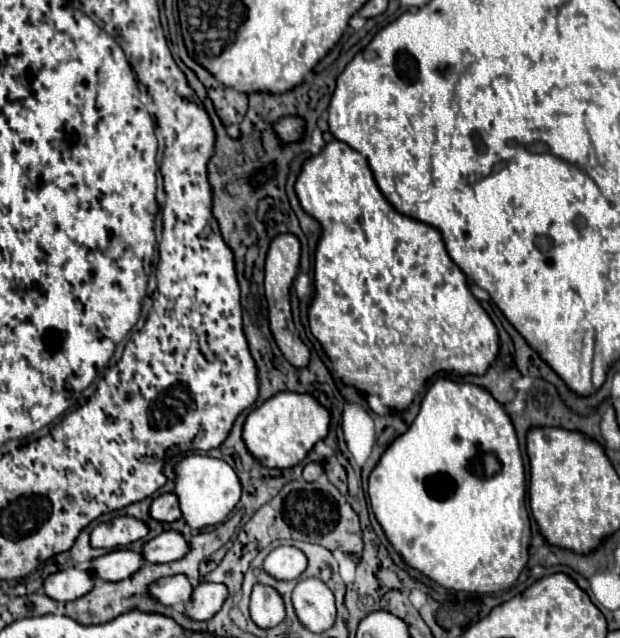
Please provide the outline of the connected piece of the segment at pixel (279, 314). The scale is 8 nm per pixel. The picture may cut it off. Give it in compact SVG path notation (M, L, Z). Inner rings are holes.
M281 234L269 246L267 262L265 262L265 296L267 296L267 302L269 302L269 324L271 324L271 332L275 336L277 346L281 348L283 356L295 368L307 366L309 364L309 356L311 356L309 346L299 338L299 332L297 332L297 328L293 324L291 302L289 302L289 292L291 292L293 280L297 278L297 272L299 272L299 256L301 256L301 244L299 244L297 236L295 234Z

